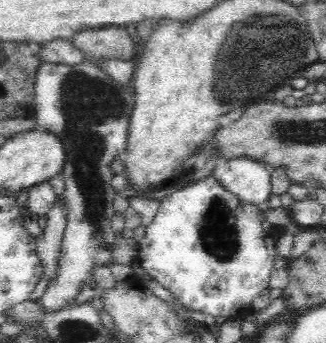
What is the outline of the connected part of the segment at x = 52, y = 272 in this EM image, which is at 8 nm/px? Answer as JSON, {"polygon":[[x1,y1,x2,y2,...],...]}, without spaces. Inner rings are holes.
{"polygon":[[57,200,55,206,46,214,47,225,35,238,35,250,46,282,56,281,58,275,58,258,65,228,65,209,63,200]]}

